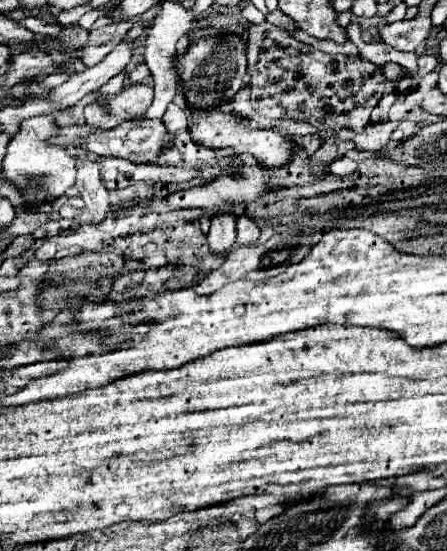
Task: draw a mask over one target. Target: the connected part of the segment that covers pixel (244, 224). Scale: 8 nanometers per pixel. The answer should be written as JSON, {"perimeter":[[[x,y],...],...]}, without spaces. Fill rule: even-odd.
{"perimeter":[[[240,216],[240,218],[238,218],[236,230],[238,230],[238,238],[236,238],[236,244],[238,244],[238,246],[256,244],[256,240],[258,240],[258,236],[260,236],[258,224],[256,224],[252,218],[248,218],[248,216]]]}

